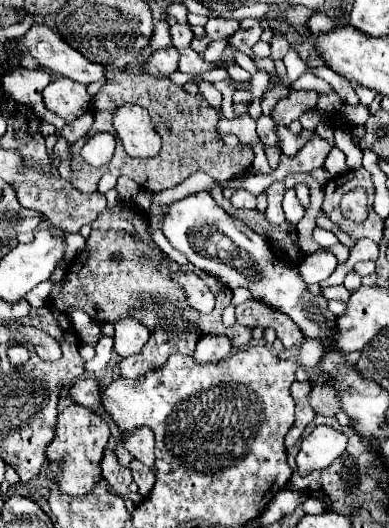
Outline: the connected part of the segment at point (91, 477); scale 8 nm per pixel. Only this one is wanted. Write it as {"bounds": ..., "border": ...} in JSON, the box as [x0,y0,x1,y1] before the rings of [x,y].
{"bounds":[46,405,110,495],"border":[[[70,405],[58,415],[56,435],[46,447],[46,457],[50,461],[62,463],[62,475],[60,475],[60,491],[68,495],[84,495],[94,489],[94,481],[100,475],[100,459],[106,449],[110,437],[108,423],[92,413],[86,407]]]}

